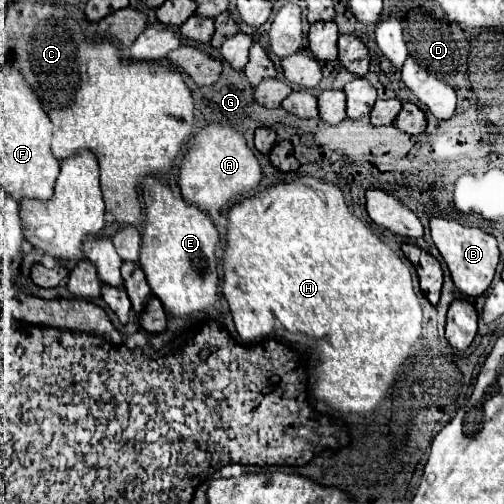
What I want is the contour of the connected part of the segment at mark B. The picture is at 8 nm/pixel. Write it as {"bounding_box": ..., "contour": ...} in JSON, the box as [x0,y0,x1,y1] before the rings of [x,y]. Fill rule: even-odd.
{"bounding_box":[429,217,499,297],"contour":[[[431,217],[429,229],[435,247],[441,251],[447,267],[451,267],[451,277],[455,287],[467,297],[481,295],[491,285],[499,263],[499,249],[495,237],[477,227],[465,227],[459,221],[443,219],[443,217]]]}

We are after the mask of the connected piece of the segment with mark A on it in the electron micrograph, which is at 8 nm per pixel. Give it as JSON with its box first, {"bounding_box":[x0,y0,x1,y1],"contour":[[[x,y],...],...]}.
{"bounding_box":[179,123,261,211],"contour":[[[209,123],[191,137],[179,165],[179,187],[183,199],[195,203],[203,211],[225,209],[253,191],[261,181],[261,167],[255,153],[247,147],[245,137],[229,125]]]}

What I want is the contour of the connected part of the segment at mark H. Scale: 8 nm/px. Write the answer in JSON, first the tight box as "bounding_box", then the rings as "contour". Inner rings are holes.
{"bounding_box":[223,175,421,415],"contour":[[[309,175],[295,177],[285,183],[277,183],[267,187],[265,191],[245,197],[243,201],[235,203],[229,209],[229,225],[227,225],[227,245],[223,251],[223,295],[229,303],[235,327],[245,343],[261,341],[265,337],[283,339],[297,345],[313,347],[317,345],[321,351],[321,361],[317,365],[317,383],[315,383],[315,397],[319,401],[329,403],[333,409],[343,413],[361,413],[367,415],[377,409],[377,405],[385,399],[387,389],[393,385],[395,375],[403,361],[415,353],[415,343],[421,335],[421,305],[411,285],[411,271],[405,263],[353,213],[349,213],[345,205],[345,197],[335,183],[327,183],[321,179],[313,179]]]}

